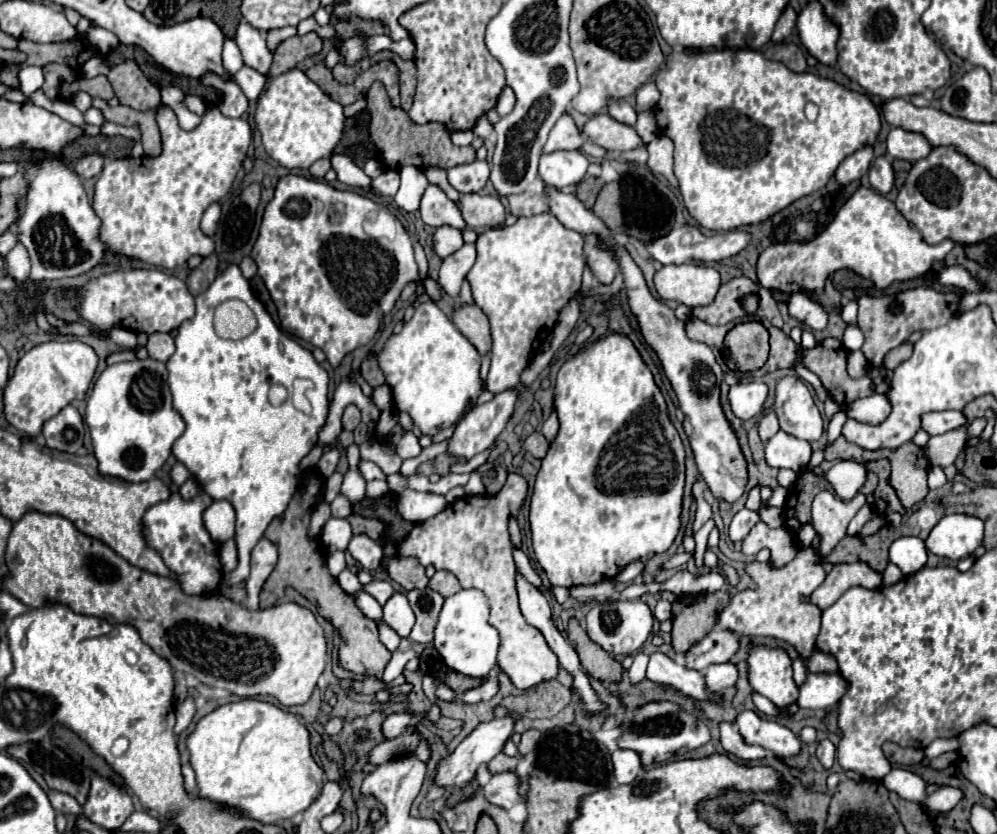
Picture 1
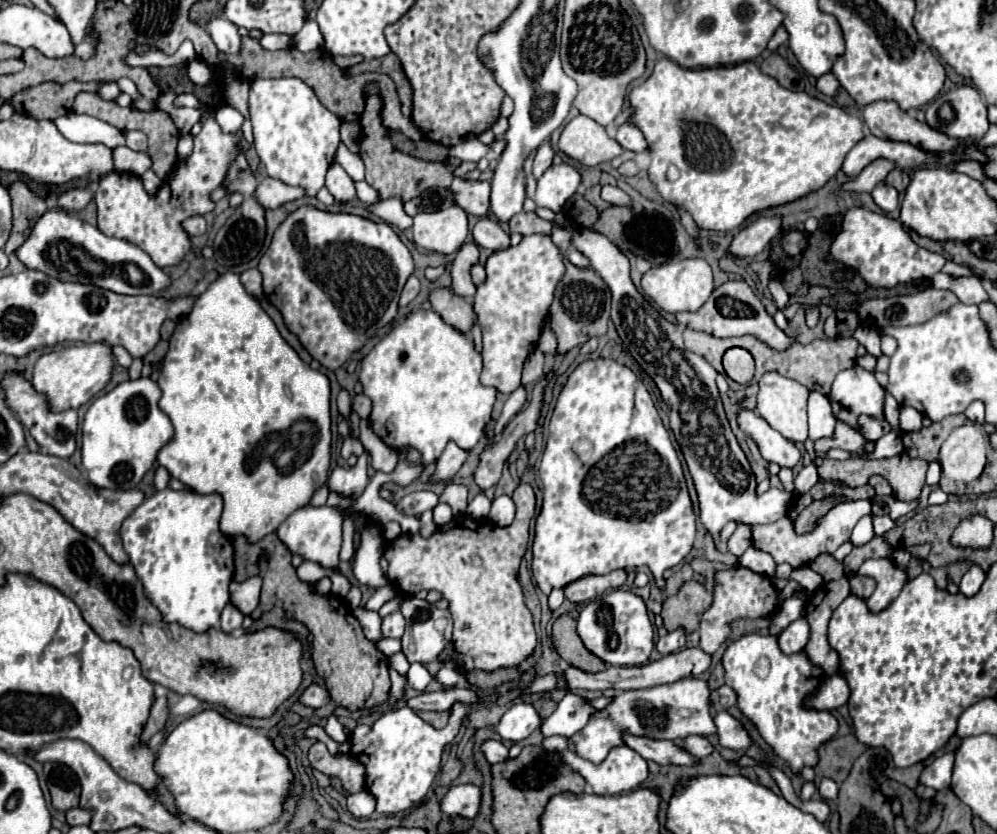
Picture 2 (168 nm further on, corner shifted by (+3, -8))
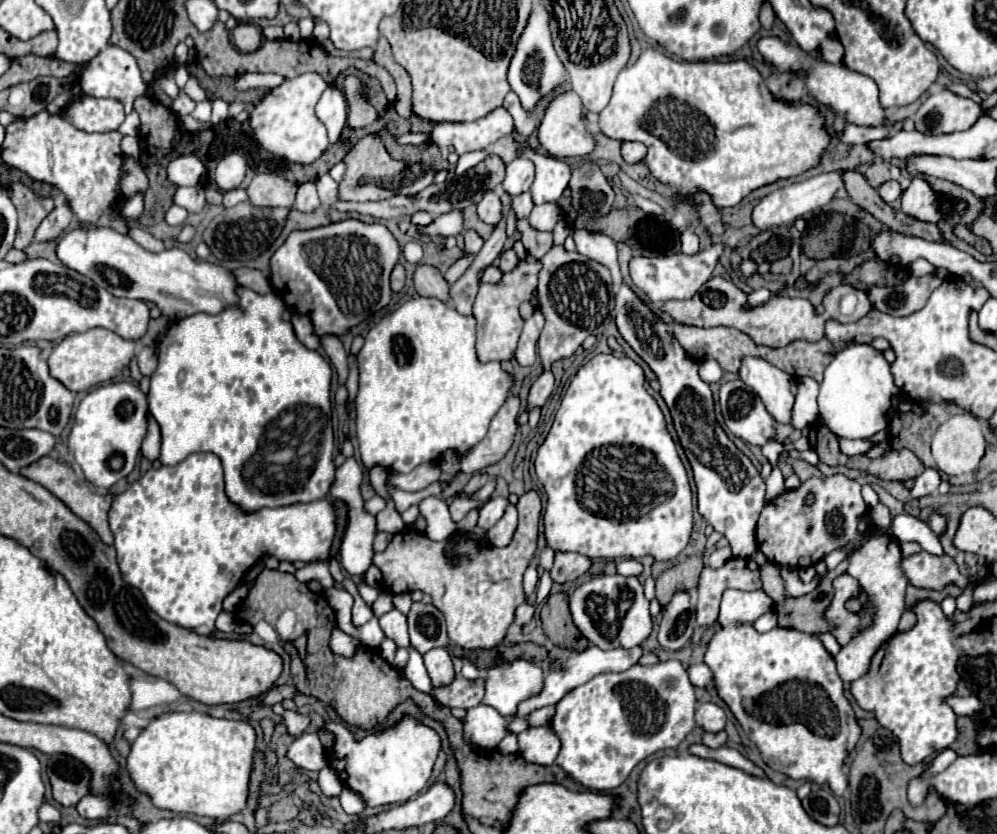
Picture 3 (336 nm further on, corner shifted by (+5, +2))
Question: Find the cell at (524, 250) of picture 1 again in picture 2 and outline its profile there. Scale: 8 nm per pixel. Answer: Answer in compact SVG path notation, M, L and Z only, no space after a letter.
M529 235L517 247L491 255L485 269L487 281L477 287L473 303L477 323L483 331L481 383L501 393L513 393L521 385L523 363L539 339L545 313L551 307L553 291L565 273L565 265L549 235Z

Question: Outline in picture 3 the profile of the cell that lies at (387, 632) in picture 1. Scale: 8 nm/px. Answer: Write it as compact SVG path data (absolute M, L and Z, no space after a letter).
M357 593L357 595L355 595L355 605L353 605L353 621L355 621L355 625L363 625L363 623L367 623L371 617L373 617L371 607L369 607L369 605L361 599L361 595Z

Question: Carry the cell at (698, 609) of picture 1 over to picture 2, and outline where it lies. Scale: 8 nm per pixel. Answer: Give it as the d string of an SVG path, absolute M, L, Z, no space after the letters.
M687 581L681 589L663 601L663 625L667 631L677 629L677 625L687 631L697 631L697 623L701 621L703 611L711 605L711 593L705 585L697 581Z

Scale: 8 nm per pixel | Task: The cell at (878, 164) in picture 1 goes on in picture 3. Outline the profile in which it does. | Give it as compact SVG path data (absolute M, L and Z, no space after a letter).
M887 181L887 183L883 183L883 185L879 187L879 195L881 195L881 199L883 199L885 203L893 203L893 201L901 195L901 185L899 185L899 181Z

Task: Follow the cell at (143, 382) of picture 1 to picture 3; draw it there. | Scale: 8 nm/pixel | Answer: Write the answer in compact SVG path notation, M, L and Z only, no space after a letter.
M113 381L101 385L89 391L79 403L67 445L75 461L83 469L83 475L95 487L109 489L133 471L141 443L147 435L147 415L147 395L139 389L139 385L129 381Z

